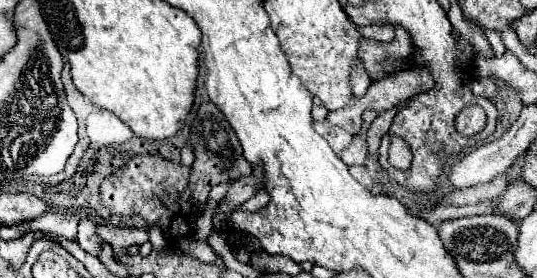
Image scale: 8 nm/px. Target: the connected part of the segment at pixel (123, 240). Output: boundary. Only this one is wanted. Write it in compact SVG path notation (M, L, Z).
M101 224L97 226L97 234L107 242L111 244L113 248L113 258L119 262L117 256L123 254L123 250L127 250L129 246L137 244L145 244L149 242L149 234L145 230L139 230L139 228L115 228L115 226L109 226L109 224Z

